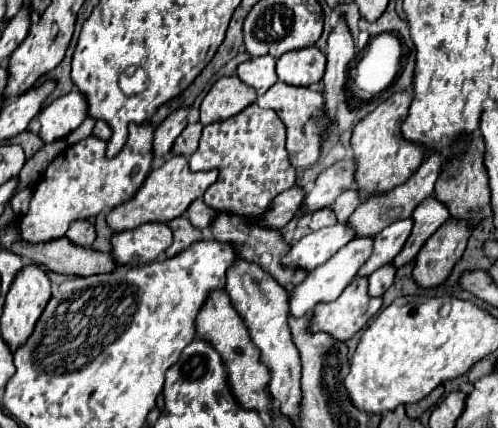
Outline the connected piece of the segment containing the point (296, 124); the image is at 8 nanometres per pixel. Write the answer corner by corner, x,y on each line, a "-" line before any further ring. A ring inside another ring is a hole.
276,82
266,94
258,98
258,104
262,108
272,108
280,116
280,120
288,128
288,140
286,148
290,154
290,164
294,168
308,168
314,166
322,152
324,134
332,128
332,122
324,110
324,94
304,88
304,86
288,86
284,82

